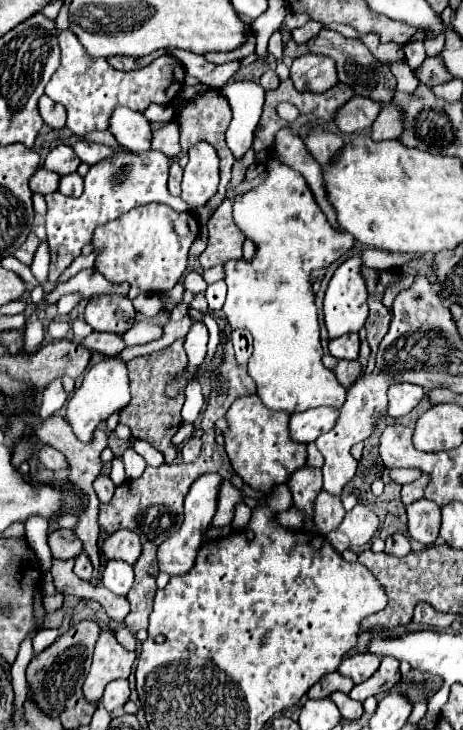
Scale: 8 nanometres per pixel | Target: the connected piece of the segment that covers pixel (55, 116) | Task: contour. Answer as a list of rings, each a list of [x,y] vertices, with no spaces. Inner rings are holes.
[[[42,97],[40,99],[40,115],[44,119],[46,125],[50,125],[52,129],[62,129],[66,125],[66,111],[60,103],[52,101],[50,97]]]

